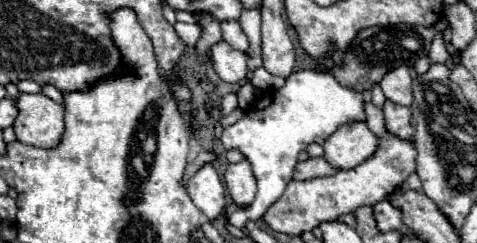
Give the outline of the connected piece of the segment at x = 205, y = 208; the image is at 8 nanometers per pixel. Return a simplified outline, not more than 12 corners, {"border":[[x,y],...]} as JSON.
{"border":[[210,164],[188,180],[196,208],[216,220],[226,188]]}

